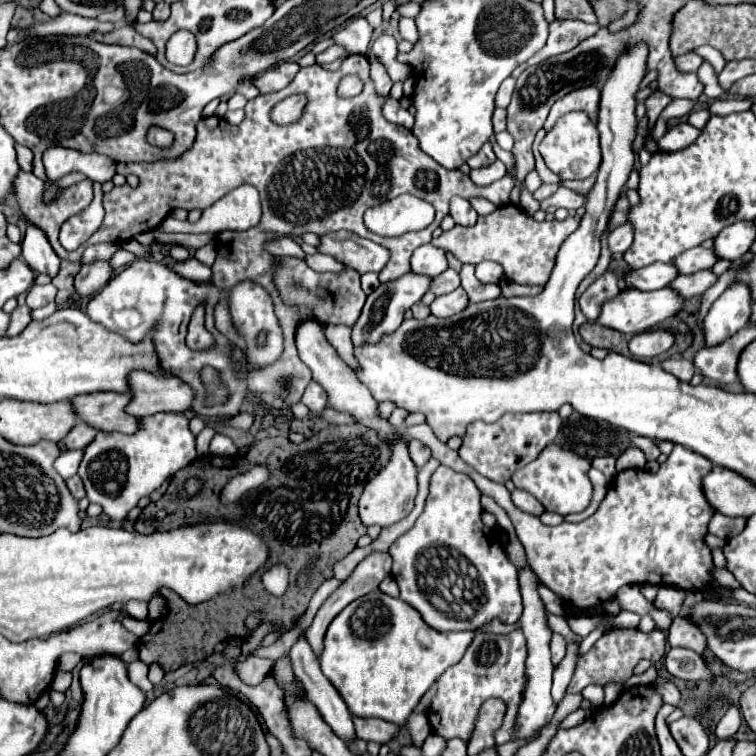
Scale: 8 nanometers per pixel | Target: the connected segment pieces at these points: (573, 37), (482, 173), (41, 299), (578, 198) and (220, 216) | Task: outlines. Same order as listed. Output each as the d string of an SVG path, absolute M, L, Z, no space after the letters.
M556 19L554 23L550 23L548 43L534 57L530 57L526 63L522 63L520 67L516 67L514 73L512 73L512 77L516 79L526 67L530 67L534 63L540 63L540 61L544 61L548 57L554 57L554 55L570 51L572 47L576 47L584 39L592 37L598 29L600 29L600 25L588 25L584 21L574 21L574 19L560 21L560 19Z
M496 161L484 169L472 169L470 171L470 177L472 181L478 185L478 187L484 187L484 185L490 185L498 179L502 179L506 175L506 167L502 165L502 161Z
M52 283L48 285L34 285L30 291L28 291L28 297L26 297L26 305L30 309L36 309L36 307L44 307L48 303L54 303L54 297L56 297L56 287Z
M560 187L552 197L548 197L548 199L542 201L542 211L554 213L554 211L560 209L560 207L564 207L564 209L568 209L568 211L576 211L576 209L584 207L584 199L582 199L582 195L572 193L572 191L566 189L566 187Z
M244 185L244 187L238 187L238 189L230 191L222 199L218 199L214 205L210 205L196 223L178 221L178 219L174 219L174 217L168 215L158 225L158 231L162 231L162 233L220 233L220 231L228 231L228 229L230 231L248 231L254 225L258 225L260 217L262 217L262 205L260 205L258 191L254 187Z

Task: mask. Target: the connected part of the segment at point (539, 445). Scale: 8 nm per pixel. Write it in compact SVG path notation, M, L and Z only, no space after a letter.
M506 413L496 423L474 421L468 425L468 431L462 439L460 457L466 465L470 465L476 473L488 477L496 483L506 483L516 469L526 467L530 461L538 457L538 453L554 441L562 425L558 413Z

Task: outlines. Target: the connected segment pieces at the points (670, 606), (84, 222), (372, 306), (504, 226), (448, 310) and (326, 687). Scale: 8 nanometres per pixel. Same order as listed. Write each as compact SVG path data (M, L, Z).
M662 585L658 591L658 597L654 599L654 605L658 609L666 609L672 617L682 609L682 599L684 599L686 591L674 585Z
M98 182L93 183L93 199L82 212L64 221L60 229L60 243L68 249L74 251L78 245L82 245L88 237L92 237L94 231L102 225L104 219L104 207L102 185Z
M406 273L406 277L398 277L394 281L382 283L380 287L376 287L362 309L360 319L356 321L356 325L352 327L352 343L354 345L364 345L364 343L376 343L380 341L380 337L384 333L392 333L398 329L398 325L404 321L404 311L410 309L414 303L418 303L424 293L430 289L432 279L428 277L418 277L418 273Z
M504 205L492 211L490 215L478 217L476 225L472 227L456 225L448 233L442 233L440 239L434 239L434 245L452 251L462 263L478 265L482 261L496 261L502 265L504 275L514 283L546 285L554 269L554 261L562 241L566 241L566 237L574 233L578 225L580 225L578 215L570 215L564 221L554 219L538 223L516 205Z
M458 287L456 291L452 293L446 293L446 295L440 295L432 301L430 305L430 311L436 315L436 317L452 317L454 313L466 309L468 305L468 297L466 297L466 291L462 287Z
M302 633L302 635L298 637L298 641L292 645L292 649L290 649L290 659L292 659L294 675L296 675L298 681L304 685L308 699L318 707L320 715L322 715L324 721L332 727L332 731L334 731L342 741L346 741L346 745L352 745L352 739L356 739L352 715L350 715L350 711L348 711L346 703L342 701L340 693L336 691L336 687L334 687L334 685L324 677L324 673L320 671L320 663L318 663L318 659L314 657L314 651L310 649L310 645L306 645L306 635L304 635L304 633Z

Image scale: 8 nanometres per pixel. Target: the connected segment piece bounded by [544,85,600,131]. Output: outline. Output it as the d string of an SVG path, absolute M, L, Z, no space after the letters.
M592 85L592 87L584 87L584 89L576 89L572 93L568 93L566 97L558 99L552 109L550 109L550 115L544 123L544 129L550 131L558 117L570 113L570 111L586 111L590 121L596 121L598 117L598 97L600 97L600 87L598 85Z

